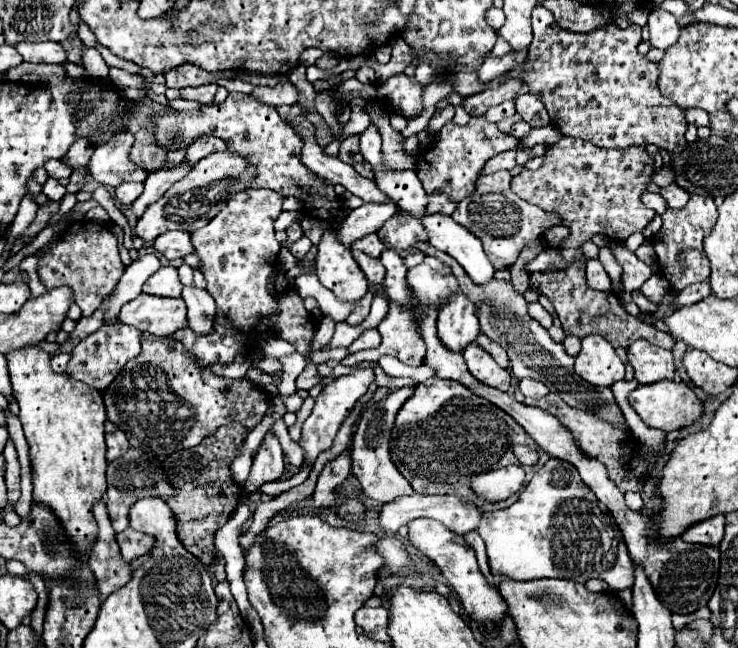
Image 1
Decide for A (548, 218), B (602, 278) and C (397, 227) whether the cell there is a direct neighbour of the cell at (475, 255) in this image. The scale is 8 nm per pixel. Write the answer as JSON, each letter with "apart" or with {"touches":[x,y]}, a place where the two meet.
{"A":{"touches":[476,237]},"B":"apart","C":{"touches":[426,229]}}

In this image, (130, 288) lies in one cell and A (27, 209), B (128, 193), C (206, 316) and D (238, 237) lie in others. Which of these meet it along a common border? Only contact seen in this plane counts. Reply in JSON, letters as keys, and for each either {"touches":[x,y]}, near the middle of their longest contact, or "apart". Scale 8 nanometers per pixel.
{"A":"apart","B":"apart","C":"apart","D":"apart"}

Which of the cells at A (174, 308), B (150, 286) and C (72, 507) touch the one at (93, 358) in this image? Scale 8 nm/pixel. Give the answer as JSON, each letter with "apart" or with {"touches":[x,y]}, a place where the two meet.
{"A":{"touches":[130,325]},"B":"apart","C":{"touches":[83,381]}}

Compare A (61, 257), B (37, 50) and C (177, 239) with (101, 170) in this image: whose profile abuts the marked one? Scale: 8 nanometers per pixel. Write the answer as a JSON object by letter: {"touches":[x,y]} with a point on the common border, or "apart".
{"A":"apart","B":"apart","C":"apart"}

